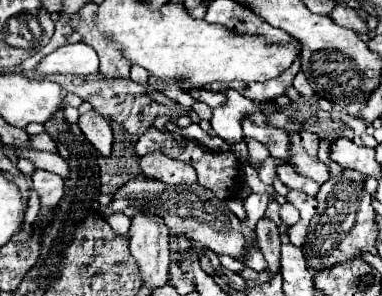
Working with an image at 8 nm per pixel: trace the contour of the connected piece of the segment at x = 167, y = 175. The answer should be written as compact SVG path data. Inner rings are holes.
M149 153L139 161L143 175L159 179L167 185L193 185L197 183L197 173L191 165L169 159L163 153Z

